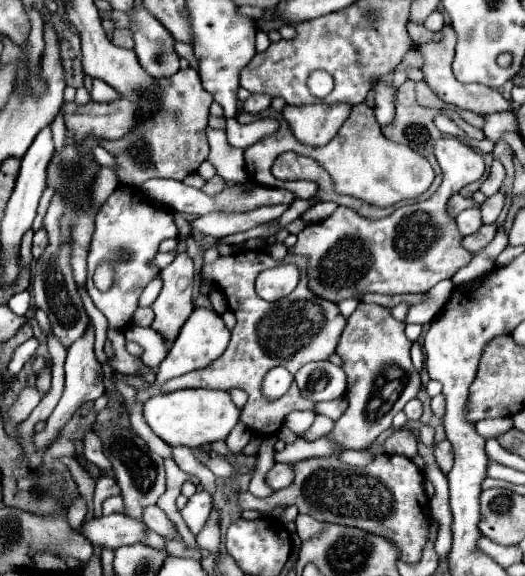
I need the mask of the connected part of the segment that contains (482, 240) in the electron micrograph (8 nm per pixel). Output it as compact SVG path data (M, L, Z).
M490 223L490 225L484 225L478 233L474 233L474 235L468 235L468 237L464 237L462 239L462 243L464 243L464 247L468 249L468 251L472 251L472 253L476 253L476 251L480 251L480 249L484 249L492 239L494 239L494 233L496 233L498 229L496 229L496 225L494 223Z

